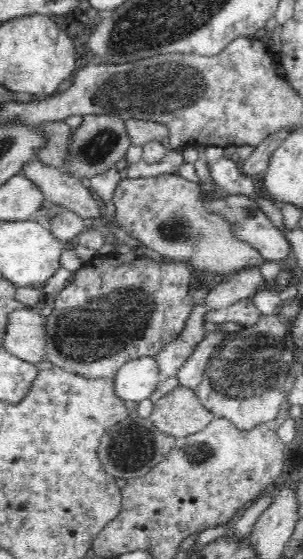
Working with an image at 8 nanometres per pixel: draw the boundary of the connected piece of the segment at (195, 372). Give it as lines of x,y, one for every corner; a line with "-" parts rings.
214,329
205,333
202,341
198,342
195,351
184,366
177,372
179,384
195,390
202,381
203,373
214,351
218,349
227,338
224,329

